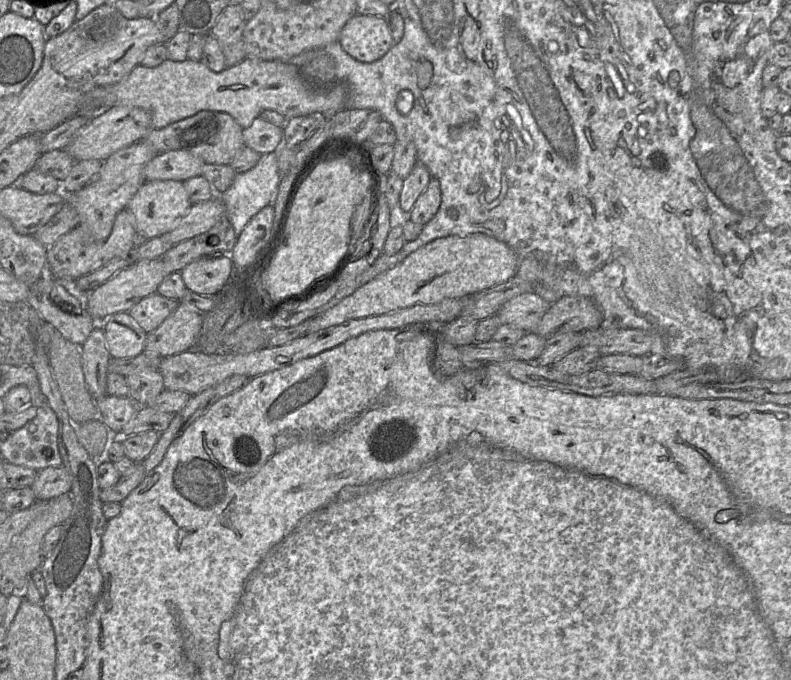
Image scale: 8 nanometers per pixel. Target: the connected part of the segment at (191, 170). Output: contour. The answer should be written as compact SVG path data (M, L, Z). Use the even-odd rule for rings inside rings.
M172 150L158 153L144 167L145 181L186 181L200 176L204 162L189 150Z

